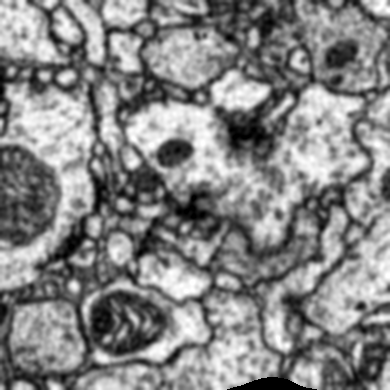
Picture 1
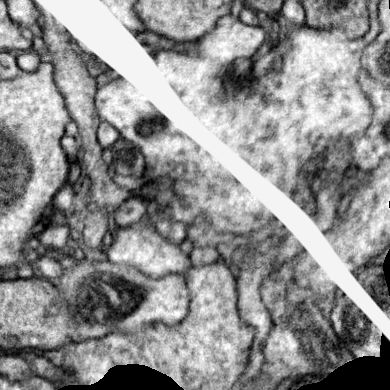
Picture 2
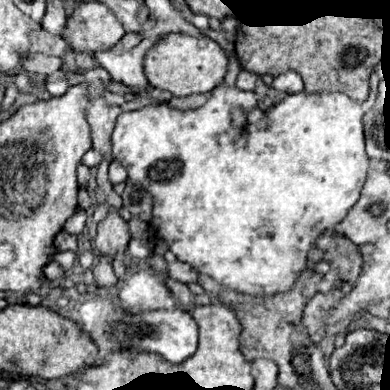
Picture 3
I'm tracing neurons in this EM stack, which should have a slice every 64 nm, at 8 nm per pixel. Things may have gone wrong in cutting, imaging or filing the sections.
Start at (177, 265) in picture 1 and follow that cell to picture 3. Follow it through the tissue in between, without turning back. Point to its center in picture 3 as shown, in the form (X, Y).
(143, 293)

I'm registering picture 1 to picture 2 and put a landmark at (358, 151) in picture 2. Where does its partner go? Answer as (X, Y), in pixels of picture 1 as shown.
(360, 206)

